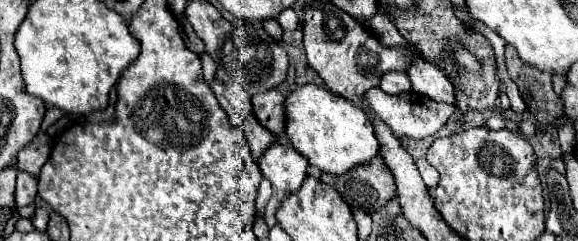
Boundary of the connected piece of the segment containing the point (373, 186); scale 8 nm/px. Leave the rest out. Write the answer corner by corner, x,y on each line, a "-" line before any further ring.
381,157
375,159
371,167
361,167
359,171
349,171
347,175
335,177
323,173
321,181
335,187
349,207
359,207
367,215
379,211
397,195
393,173

